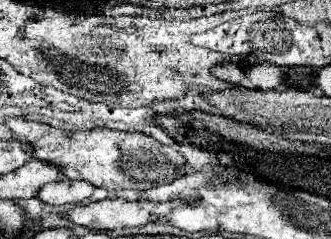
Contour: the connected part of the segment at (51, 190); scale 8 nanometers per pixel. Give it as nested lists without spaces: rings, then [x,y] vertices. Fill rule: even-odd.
[[[64,177],[58,183],[44,185],[44,189],[40,189],[38,197],[50,205],[80,205],[82,201],[90,199],[92,193],[94,193],[94,187],[90,183],[72,181],[72,179]]]

